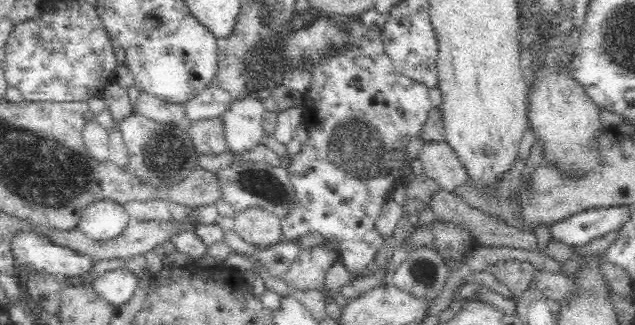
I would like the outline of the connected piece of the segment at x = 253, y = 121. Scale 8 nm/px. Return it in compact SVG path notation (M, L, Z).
M246 94L233 100L221 113L219 119L230 150L243 153L251 151L267 134L263 127L265 108L256 95Z

